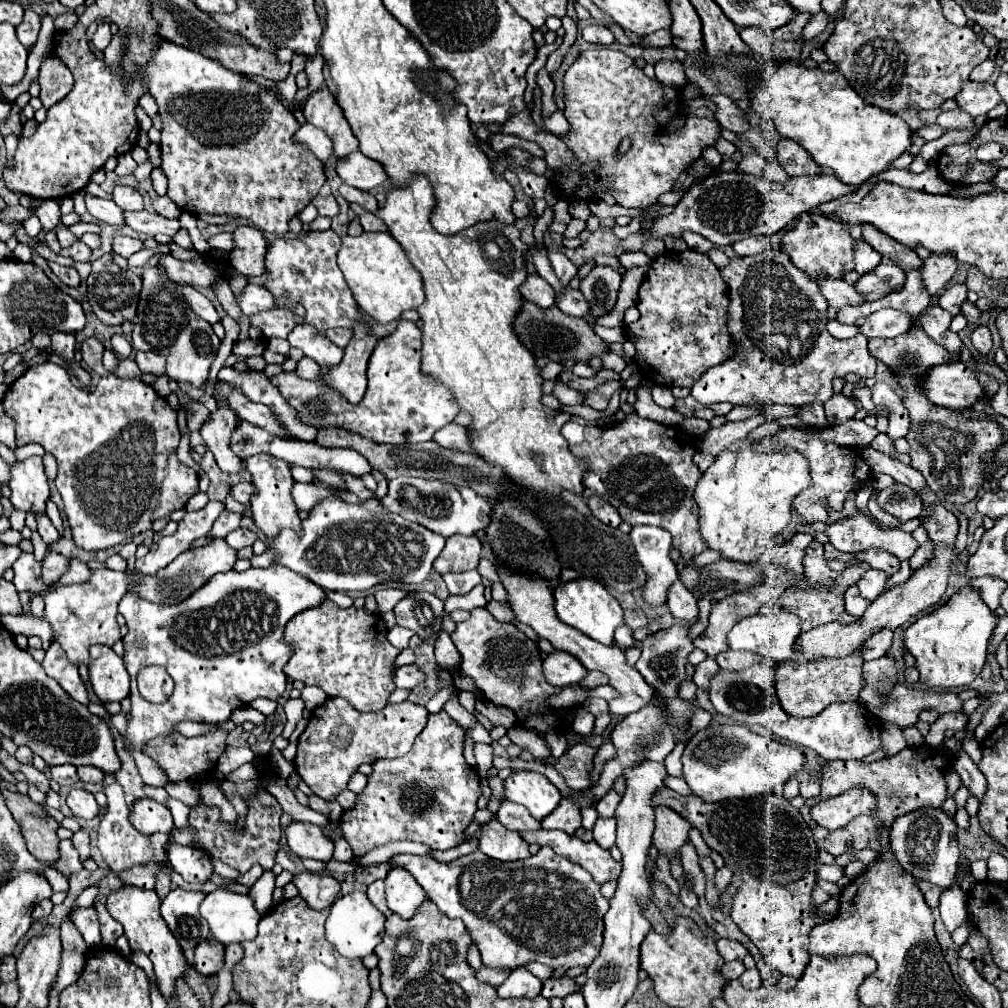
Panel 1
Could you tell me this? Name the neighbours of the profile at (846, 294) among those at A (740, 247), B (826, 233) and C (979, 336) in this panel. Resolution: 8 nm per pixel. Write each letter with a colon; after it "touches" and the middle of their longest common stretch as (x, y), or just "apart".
A: apart
B: touches (831, 278)
C: apart

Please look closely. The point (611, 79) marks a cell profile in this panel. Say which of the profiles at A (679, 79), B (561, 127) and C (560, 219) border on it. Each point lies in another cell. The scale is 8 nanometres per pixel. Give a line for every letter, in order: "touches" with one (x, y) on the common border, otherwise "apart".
A: touches (666, 83)
B: touches (567, 123)
C: touches (565, 200)

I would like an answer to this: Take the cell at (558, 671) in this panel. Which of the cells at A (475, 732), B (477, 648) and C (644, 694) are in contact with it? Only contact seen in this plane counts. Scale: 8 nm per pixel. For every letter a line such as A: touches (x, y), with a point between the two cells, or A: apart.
A: apart
B: touches (546, 679)
C: touches (575, 657)

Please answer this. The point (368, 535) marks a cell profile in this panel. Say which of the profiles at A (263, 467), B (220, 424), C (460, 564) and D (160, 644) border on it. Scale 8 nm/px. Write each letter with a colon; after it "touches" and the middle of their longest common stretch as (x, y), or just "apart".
A: touches (289, 528)
B: apart
C: touches (439, 554)
D: touches (293, 571)

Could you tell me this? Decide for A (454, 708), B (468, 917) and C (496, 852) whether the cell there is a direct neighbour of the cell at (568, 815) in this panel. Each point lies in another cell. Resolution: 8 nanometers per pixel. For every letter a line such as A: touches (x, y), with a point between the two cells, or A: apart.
A: apart
B: apart
C: apart

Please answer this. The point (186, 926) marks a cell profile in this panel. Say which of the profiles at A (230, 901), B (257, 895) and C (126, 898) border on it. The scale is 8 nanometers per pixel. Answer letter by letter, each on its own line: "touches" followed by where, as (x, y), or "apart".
A: touches (204, 917)
B: apart
C: touches (171, 931)

